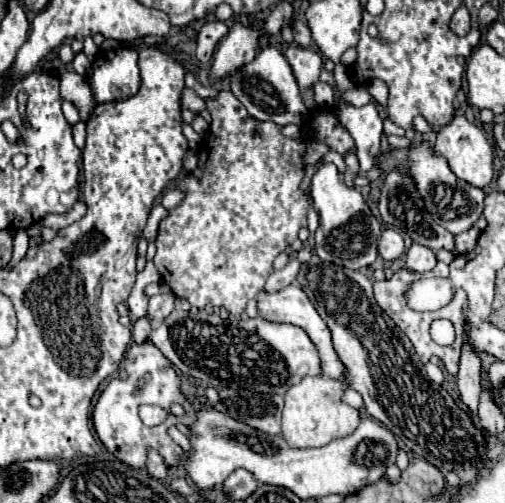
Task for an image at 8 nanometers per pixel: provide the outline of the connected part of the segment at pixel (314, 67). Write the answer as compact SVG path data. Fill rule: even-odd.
M291 43L285 51L285 57L293 69L293 75L299 83L301 89L301 97L307 103L307 107L311 109L315 103L313 99L313 85L319 81L319 73L323 67L321 55L317 51L313 51L311 47L299 47L297 43Z

